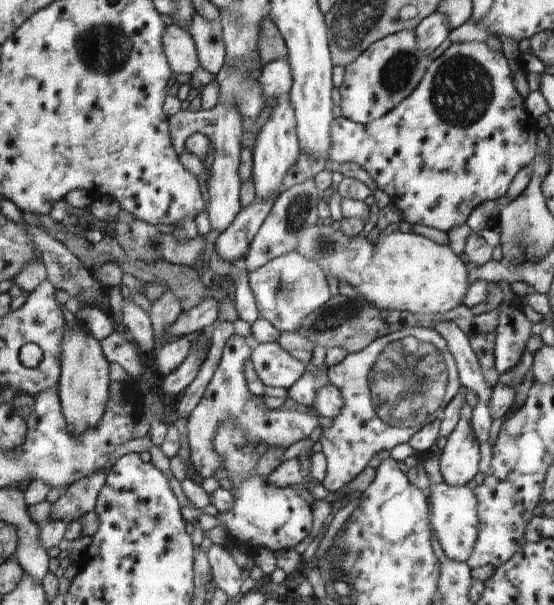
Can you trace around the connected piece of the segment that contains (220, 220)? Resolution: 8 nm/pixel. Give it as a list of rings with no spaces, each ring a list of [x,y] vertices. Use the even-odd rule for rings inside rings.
[[[217,102],[211,109],[202,109],[195,113],[179,110],[169,118],[172,142],[176,146],[177,153],[186,149],[185,140],[195,132],[206,135],[214,147],[214,158],[208,163],[209,171],[205,181],[210,197],[206,212],[212,228],[220,233],[229,227],[237,212],[242,208],[240,189],[243,183],[240,181],[239,167],[243,154],[244,123],[240,111],[227,102]]]

